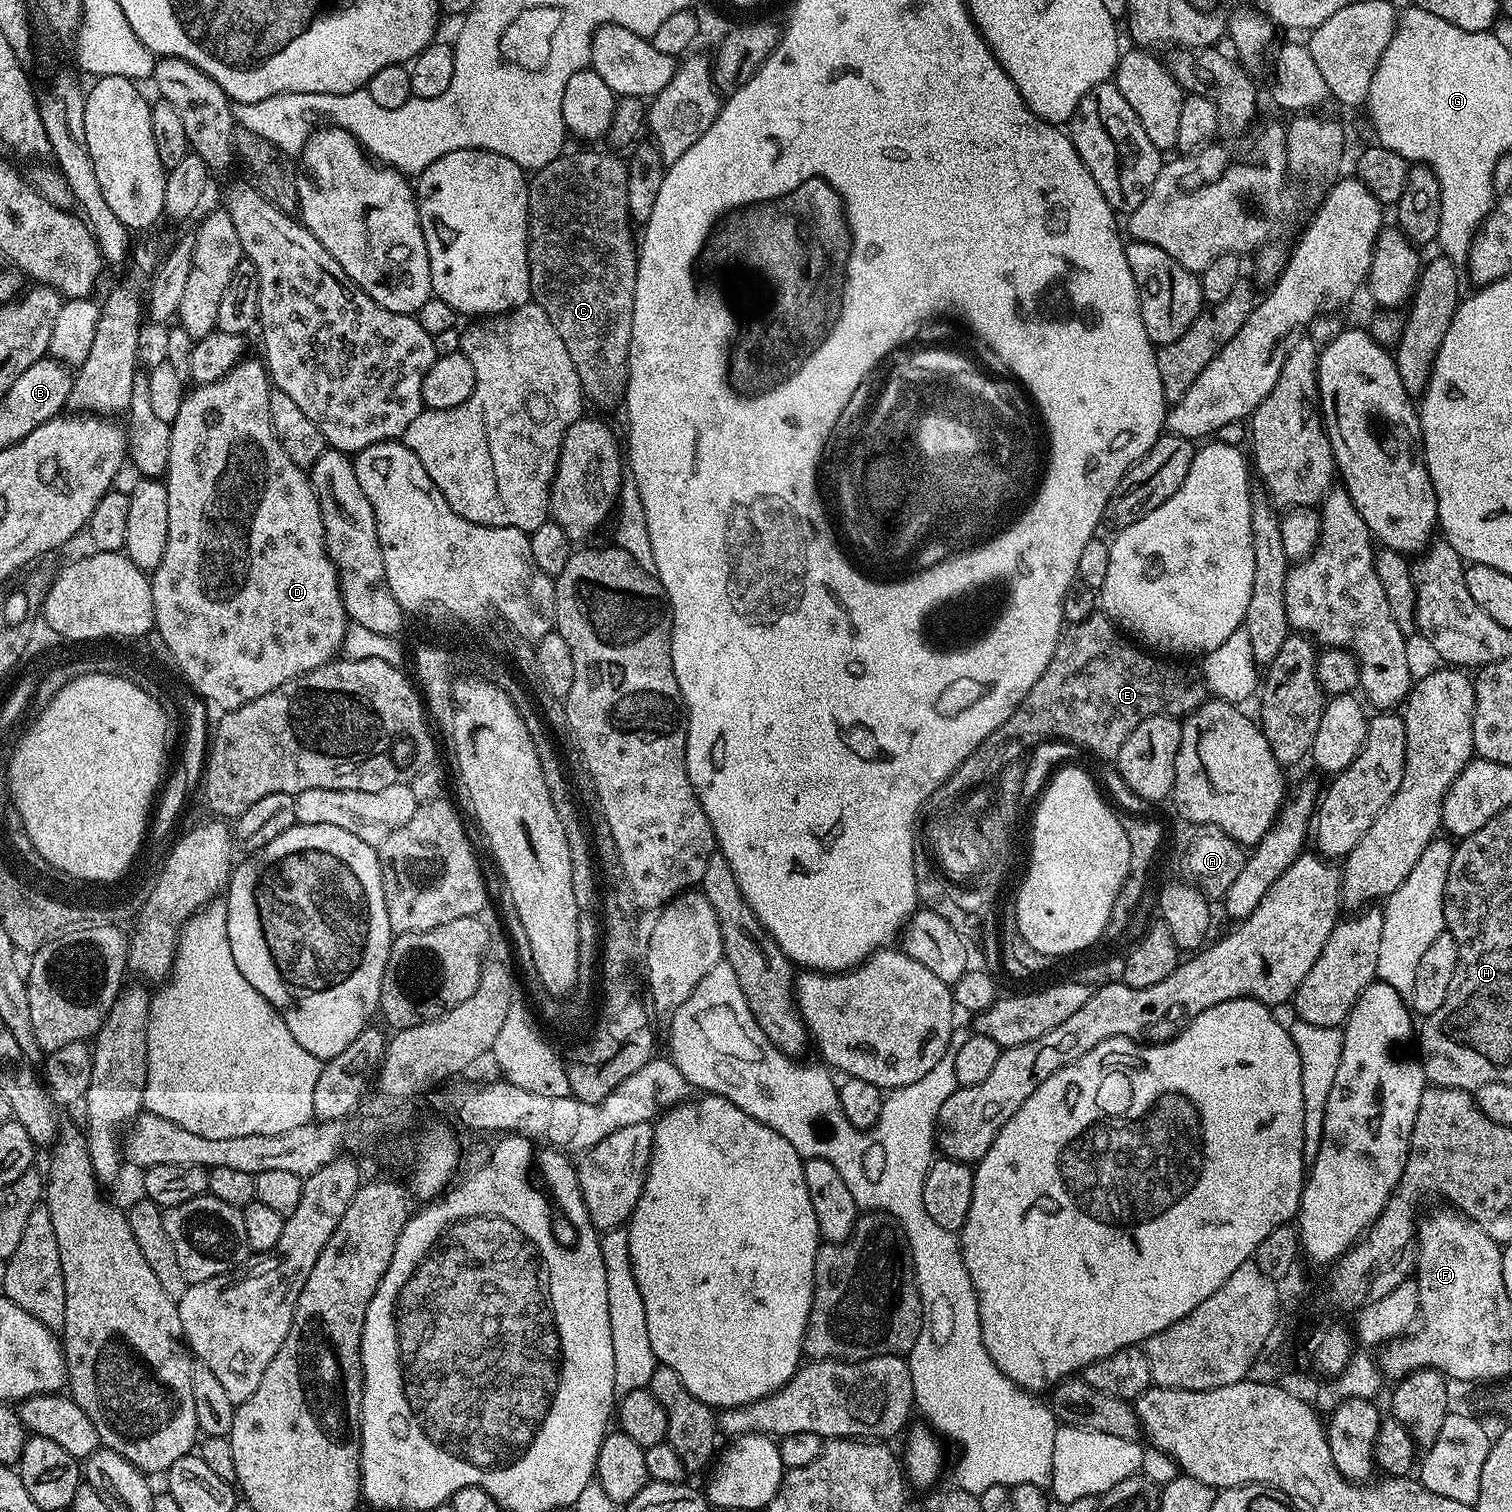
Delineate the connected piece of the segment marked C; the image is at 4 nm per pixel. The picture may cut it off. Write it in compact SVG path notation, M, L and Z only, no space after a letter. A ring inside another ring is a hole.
M565 151L554 162L535 169L528 182L528 273L530 274L530 290L532 300L542 310L546 310L546 318L558 330L558 338L566 342L566 351L570 353L570 362L574 362L574 370L578 370L580 385L584 387L584 395L600 408L620 408L624 402L624 392L628 388L628 355L632 345L632 323L634 322L634 290L636 289L636 261L638 259L638 240L632 237L634 225L630 206L626 202L626 182L628 166L622 159L611 156L608 152L571 152Z

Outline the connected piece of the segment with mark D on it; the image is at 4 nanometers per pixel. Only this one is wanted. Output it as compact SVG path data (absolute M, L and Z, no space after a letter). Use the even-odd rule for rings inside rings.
M241 359L225 376L218 378L218 382L196 384L192 388L193 392L191 389L184 397L178 418L174 418L170 426L168 468L162 477L170 506L166 554L162 554L162 562L150 576L156 619L154 632L161 636L193 691L209 705L217 704L220 710L237 708L254 698L262 698L262 694L270 694L270 690L281 688L302 674L331 664L344 647L344 635L350 623L340 597L340 573L336 571L324 545L322 510L314 494L314 486L309 473L290 462L290 454L282 450L282 442L278 442L274 434L274 422L270 422L270 394L273 389L270 387L267 367L259 359L256 360Z

